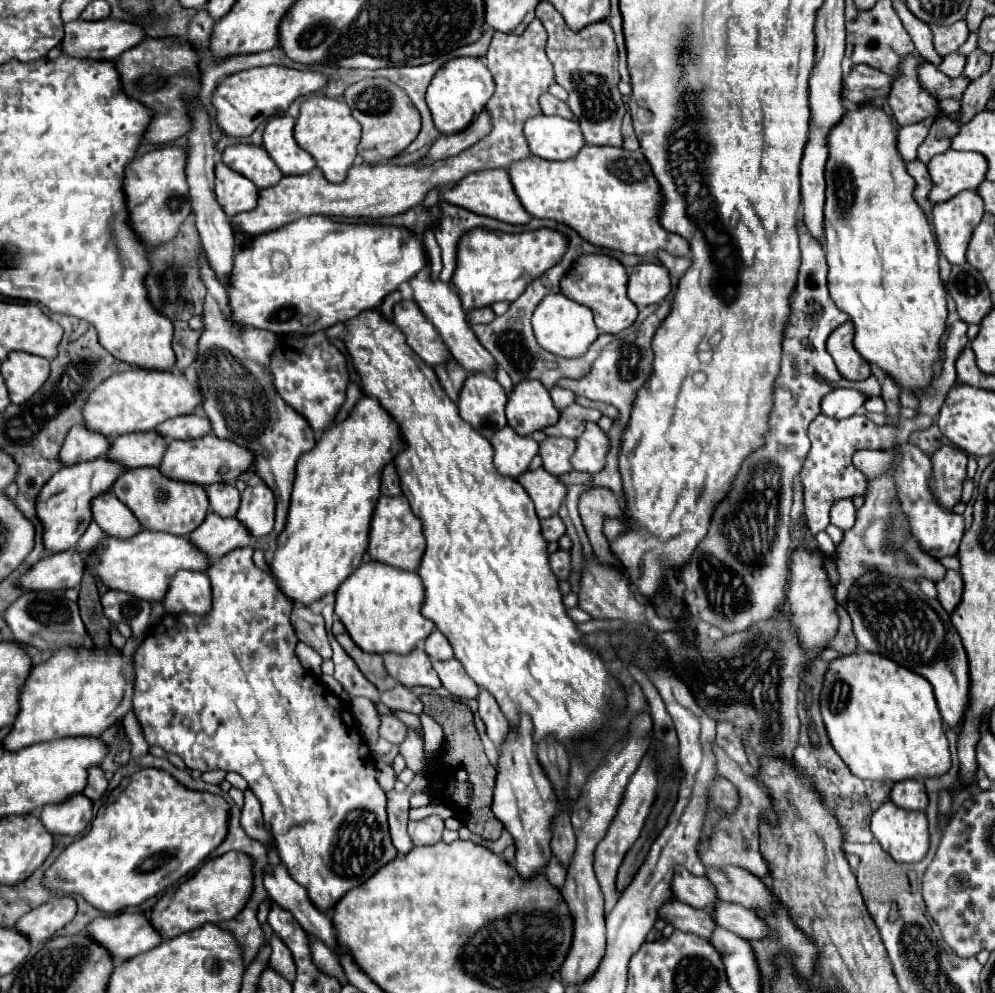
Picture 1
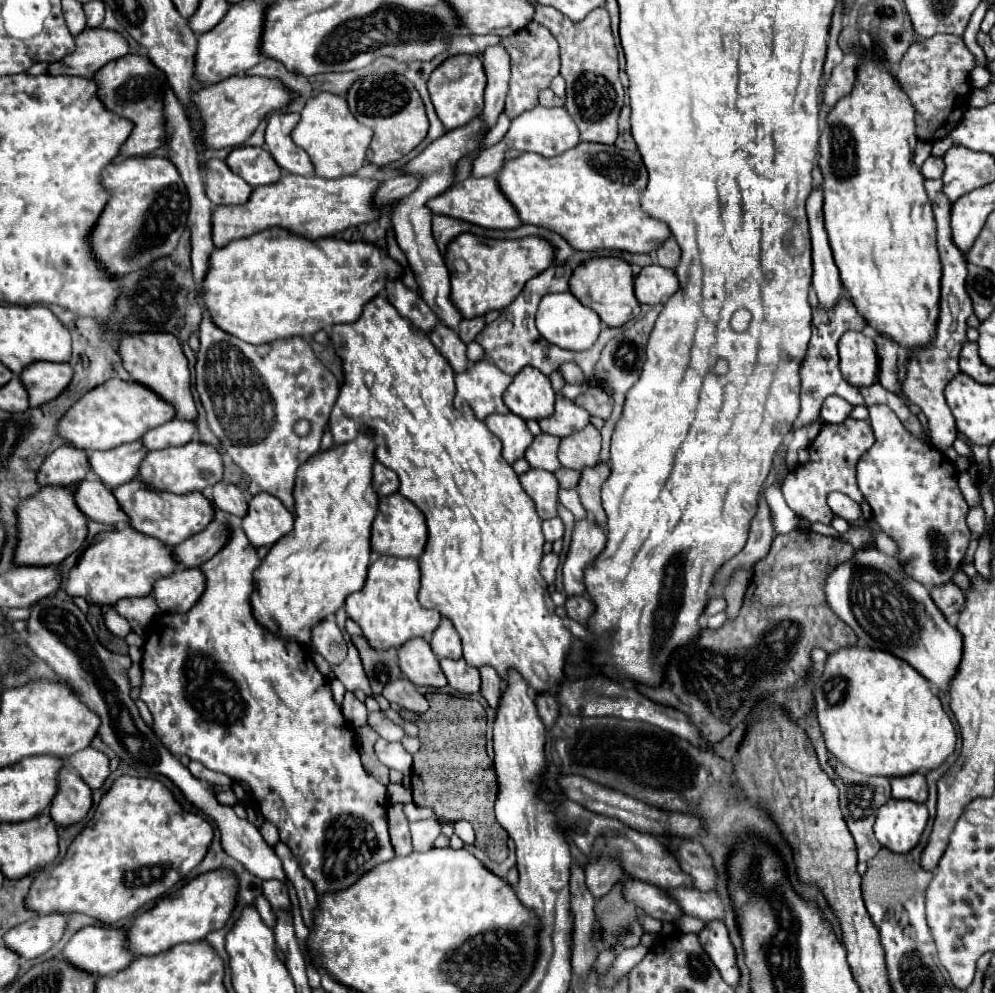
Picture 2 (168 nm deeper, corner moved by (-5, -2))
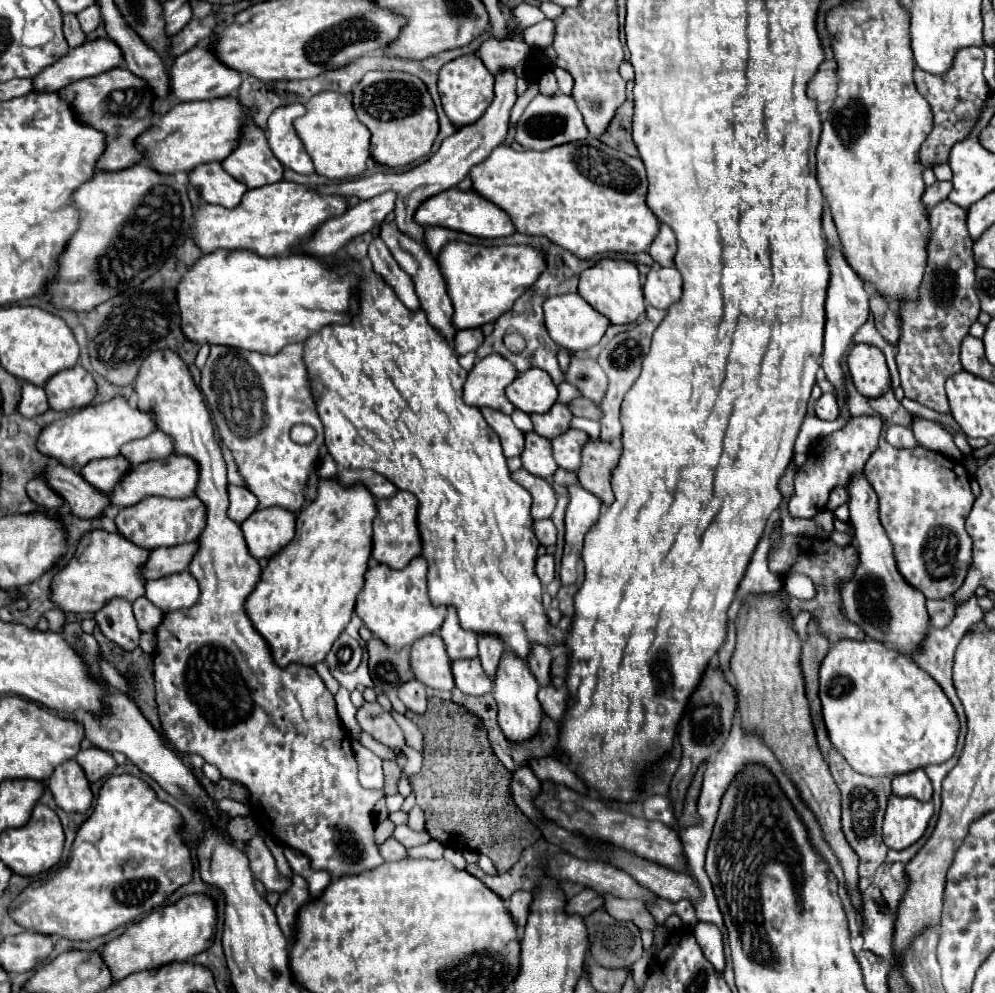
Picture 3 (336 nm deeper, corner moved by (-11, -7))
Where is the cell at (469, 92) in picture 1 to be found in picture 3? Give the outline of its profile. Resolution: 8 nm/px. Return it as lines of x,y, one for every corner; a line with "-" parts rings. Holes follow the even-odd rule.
476,54
460,56
460,58
444,64
444,68
440,70
438,92
442,98
444,112
448,114
452,124
466,126
466,124
476,122
490,106
490,102
494,98
494,76
488,72
488,68
484,68
484,62

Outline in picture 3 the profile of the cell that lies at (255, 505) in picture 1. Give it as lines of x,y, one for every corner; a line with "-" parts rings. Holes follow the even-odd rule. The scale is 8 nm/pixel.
272,506
252,512
252,516
248,516
248,520
244,520
240,528
254,558
272,558
292,542
296,514
286,508

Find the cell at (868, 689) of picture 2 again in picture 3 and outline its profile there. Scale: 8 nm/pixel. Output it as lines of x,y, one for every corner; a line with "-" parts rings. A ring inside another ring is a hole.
838,640
830,646
820,666
820,700
822,716
828,728
832,746
846,758
846,762
866,776
898,776
924,768
928,764
942,764
952,758
960,732
960,722
952,702
942,688
928,676
912,656
904,656
894,648
886,648
874,640

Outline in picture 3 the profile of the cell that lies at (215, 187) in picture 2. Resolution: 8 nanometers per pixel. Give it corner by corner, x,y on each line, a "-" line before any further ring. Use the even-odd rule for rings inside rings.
218,162
200,164
200,168
194,168
186,176
188,176
188,184
198,188
200,198
204,202
220,204
224,208
238,206
244,192
248,190
244,184
228,176

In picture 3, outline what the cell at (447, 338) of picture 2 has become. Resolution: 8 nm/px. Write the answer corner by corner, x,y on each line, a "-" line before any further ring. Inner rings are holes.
382,222
380,224
380,238
384,240
384,244
390,248
394,260
400,264
400,268
412,278
414,282
414,290
416,290
416,296
420,300
420,306
422,310
426,310
428,314
428,320
430,324
448,340
452,342
454,340
454,334
456,334
456,328
452,326
452,302
450,302
450,296
446,292
446,282
440,274
440,268
434,260
434,256
428,252
428,248
424,244
420,244
418,240
410,240
410,236
404,236
398,226
394,222

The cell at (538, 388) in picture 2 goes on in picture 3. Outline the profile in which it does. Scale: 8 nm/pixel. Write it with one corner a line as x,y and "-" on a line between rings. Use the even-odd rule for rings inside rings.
530,368
516,376
516,380
506,388
506,396
516,408
526,414
544,414
556,402
558,390
544,370

